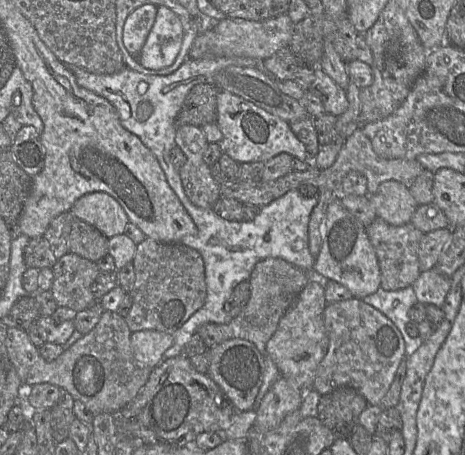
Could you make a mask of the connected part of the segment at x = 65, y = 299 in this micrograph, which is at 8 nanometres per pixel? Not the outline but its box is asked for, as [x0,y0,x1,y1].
[50,253,101,313]

